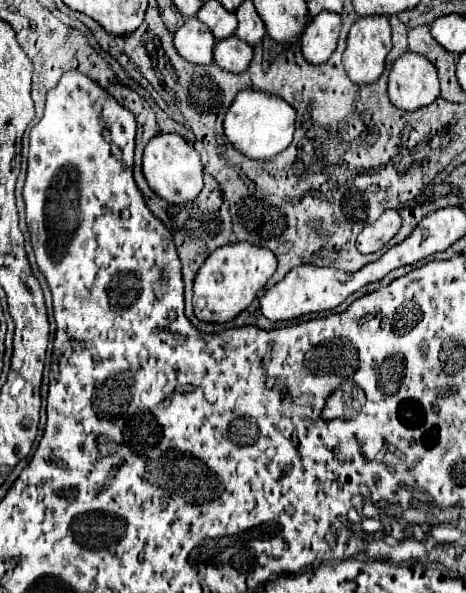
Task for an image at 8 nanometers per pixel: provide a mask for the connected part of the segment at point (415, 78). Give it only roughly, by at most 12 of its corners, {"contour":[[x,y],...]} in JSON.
{"contour":[[404,52],[388,78],[390,102],[414,112],[440,96],[432,62]]}

